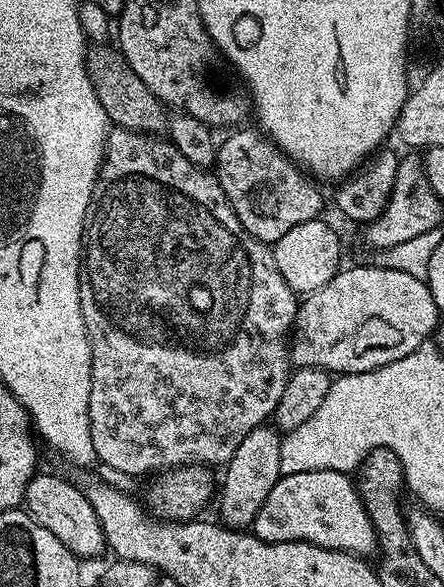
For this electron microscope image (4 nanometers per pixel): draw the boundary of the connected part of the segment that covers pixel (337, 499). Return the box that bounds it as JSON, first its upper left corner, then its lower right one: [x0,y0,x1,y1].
[253,470,377,559]

